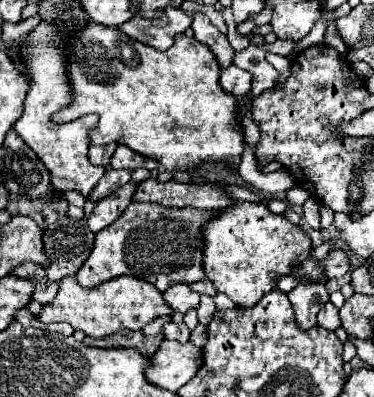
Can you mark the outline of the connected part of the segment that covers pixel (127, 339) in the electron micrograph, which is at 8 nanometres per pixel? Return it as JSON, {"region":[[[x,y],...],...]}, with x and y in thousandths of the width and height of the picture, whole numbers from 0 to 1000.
{"region":[[[433,796],[433,801],[417,801],[406,806],[396,821],[385,821],[380,831],[364,831],[364,836],[348,836],[348,831],[332,831],[332,836],[310,836],[299,846],[283,846],[283,851],[241,851],[230,846],[225,851],[225,866],[235,872],[257,872],[257,877],[364,877],[385,902],[406,902],[406,892],[422,882],[422,872],[433,866],[439,856],[439,841],[433,841],[433,821],[455,806],[455,796]]]}

